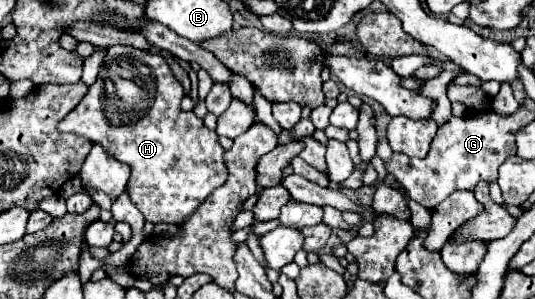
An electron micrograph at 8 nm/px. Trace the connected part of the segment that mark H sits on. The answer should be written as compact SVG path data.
M110 46L106 58L138 58L138 62L150 66L156 78L152 108L126 108L124 100L106 92L104 78L100 76L58 128L102 144L114 158L130 164L130 198L144 214L146 222L182 224L212 190L226 182L228 170L224 164L224 148L220 146L216 132L208 130L194 112L180 110L184 90L162 54L136 50L132 46Z

